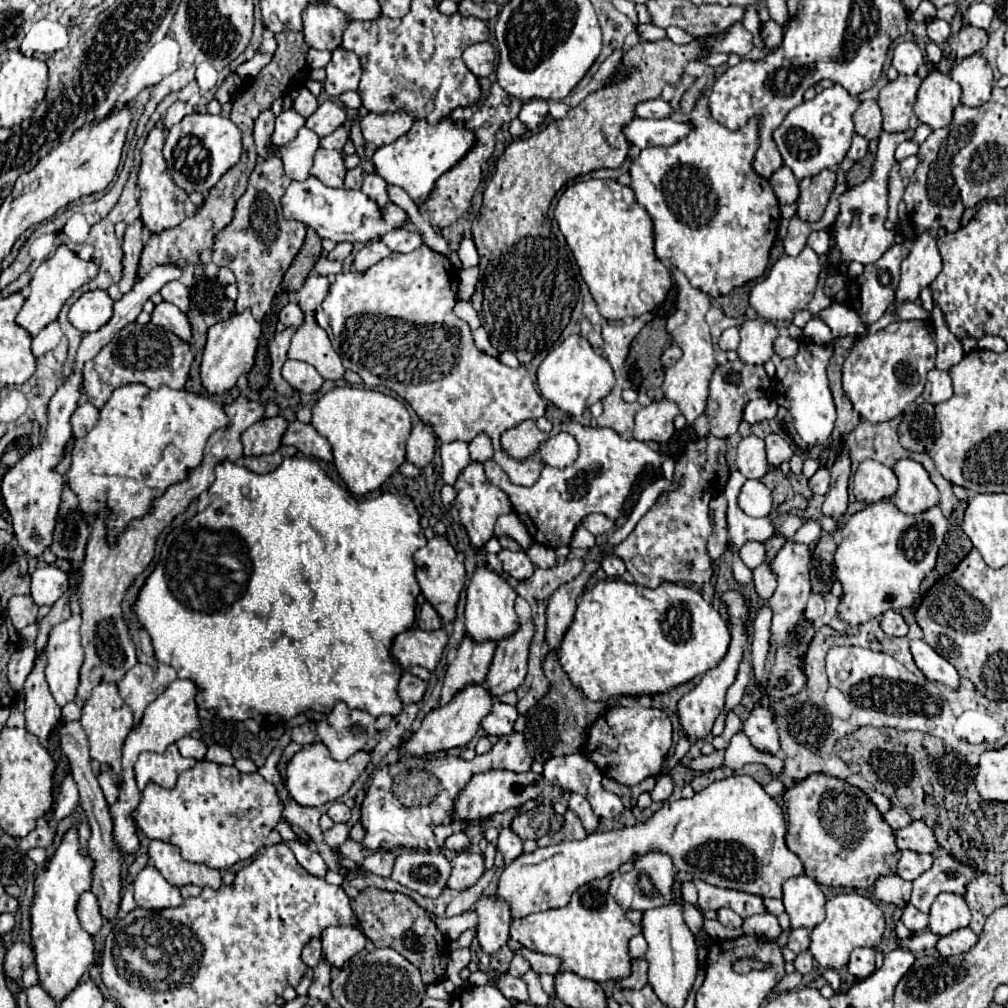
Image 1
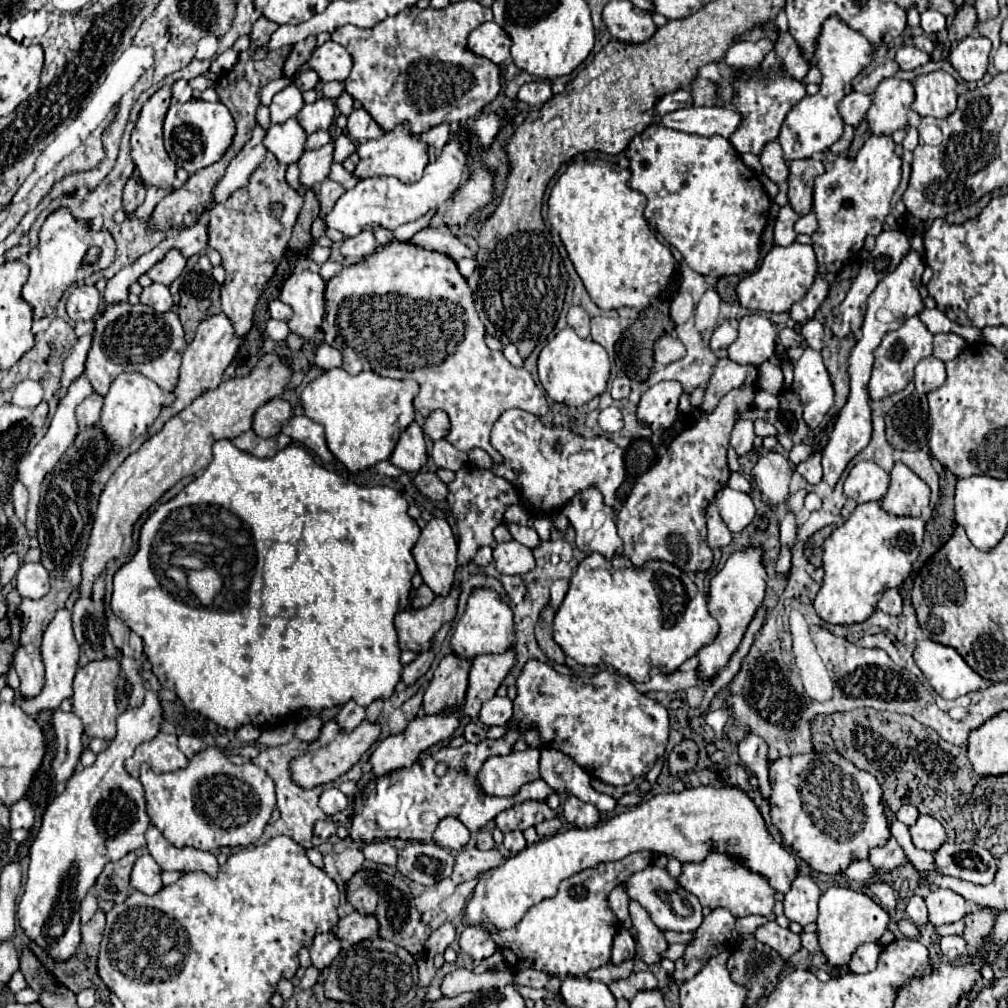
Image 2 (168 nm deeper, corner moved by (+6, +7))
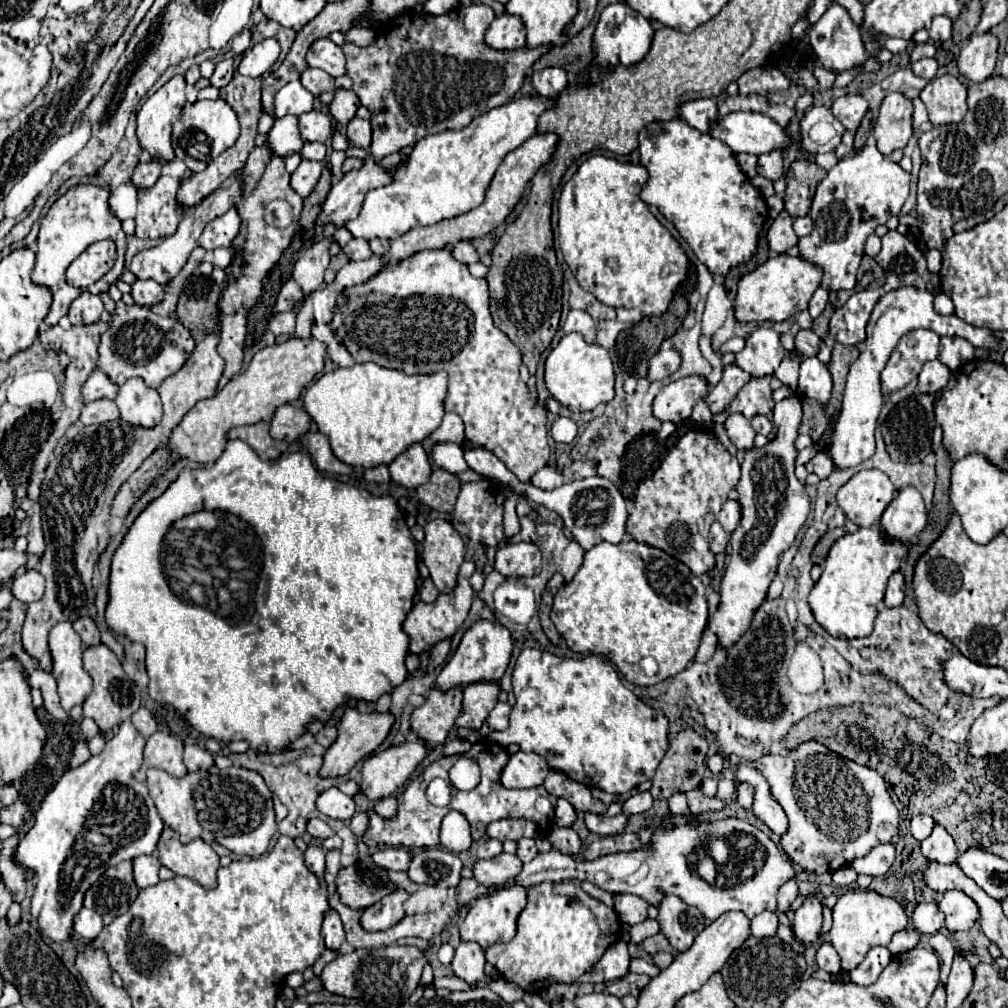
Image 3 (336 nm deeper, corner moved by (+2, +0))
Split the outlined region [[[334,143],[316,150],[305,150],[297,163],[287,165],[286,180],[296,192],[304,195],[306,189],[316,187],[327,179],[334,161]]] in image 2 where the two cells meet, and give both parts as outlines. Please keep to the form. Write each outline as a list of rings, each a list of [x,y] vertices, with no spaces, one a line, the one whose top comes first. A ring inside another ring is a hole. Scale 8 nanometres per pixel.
[[[334,143],[316,150],[305,150],[297,165],[299,168],[299,182],[306,189],[316,187],[327,179],[331,171],[331,163],[334,161]]]
[[[292,163],[287,165],[286,168],[286,180],[292,188],[295,189],[296,192],[300,192],[300,194],[304,195],[306,188],[301,185],[299,182],[299,168],[297,163]]]

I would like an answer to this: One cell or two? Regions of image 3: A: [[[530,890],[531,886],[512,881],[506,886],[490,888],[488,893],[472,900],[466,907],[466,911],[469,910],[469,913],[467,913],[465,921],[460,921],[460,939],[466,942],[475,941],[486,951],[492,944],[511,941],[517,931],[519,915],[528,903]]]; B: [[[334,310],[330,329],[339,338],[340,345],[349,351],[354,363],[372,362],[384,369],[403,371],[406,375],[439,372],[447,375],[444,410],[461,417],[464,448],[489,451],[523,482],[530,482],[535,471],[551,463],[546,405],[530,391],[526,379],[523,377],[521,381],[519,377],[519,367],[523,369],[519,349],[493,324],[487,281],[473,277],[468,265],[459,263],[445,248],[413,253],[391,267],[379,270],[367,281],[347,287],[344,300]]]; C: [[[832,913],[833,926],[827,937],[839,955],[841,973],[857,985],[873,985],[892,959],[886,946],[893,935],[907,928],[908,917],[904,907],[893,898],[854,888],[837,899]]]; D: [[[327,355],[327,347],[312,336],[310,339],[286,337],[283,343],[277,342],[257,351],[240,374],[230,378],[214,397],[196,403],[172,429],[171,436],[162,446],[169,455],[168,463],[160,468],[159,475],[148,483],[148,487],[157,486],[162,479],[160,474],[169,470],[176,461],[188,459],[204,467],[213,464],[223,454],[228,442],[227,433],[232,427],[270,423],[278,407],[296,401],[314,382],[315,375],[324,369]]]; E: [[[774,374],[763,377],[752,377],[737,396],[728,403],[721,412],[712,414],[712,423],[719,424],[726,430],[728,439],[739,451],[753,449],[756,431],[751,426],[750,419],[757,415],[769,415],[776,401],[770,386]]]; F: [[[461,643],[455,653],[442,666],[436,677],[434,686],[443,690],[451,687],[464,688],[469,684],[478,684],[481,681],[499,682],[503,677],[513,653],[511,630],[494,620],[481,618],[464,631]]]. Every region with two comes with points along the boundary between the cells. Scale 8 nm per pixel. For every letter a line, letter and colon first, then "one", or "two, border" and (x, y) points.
A: one
B: one
C: two, border (885, 946), (873, 946), (859, 964), (845, 973)
D: one
E: two, border (749, 420), (743, 414), (734, 413), (726, 419), (723, 427)
F: one

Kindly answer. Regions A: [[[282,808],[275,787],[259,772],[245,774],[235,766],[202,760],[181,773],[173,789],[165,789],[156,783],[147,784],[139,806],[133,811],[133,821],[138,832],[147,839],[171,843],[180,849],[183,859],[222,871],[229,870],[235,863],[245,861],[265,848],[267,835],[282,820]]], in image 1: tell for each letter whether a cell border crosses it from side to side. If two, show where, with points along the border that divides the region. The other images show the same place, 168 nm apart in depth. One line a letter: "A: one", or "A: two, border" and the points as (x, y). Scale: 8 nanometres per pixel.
A: one

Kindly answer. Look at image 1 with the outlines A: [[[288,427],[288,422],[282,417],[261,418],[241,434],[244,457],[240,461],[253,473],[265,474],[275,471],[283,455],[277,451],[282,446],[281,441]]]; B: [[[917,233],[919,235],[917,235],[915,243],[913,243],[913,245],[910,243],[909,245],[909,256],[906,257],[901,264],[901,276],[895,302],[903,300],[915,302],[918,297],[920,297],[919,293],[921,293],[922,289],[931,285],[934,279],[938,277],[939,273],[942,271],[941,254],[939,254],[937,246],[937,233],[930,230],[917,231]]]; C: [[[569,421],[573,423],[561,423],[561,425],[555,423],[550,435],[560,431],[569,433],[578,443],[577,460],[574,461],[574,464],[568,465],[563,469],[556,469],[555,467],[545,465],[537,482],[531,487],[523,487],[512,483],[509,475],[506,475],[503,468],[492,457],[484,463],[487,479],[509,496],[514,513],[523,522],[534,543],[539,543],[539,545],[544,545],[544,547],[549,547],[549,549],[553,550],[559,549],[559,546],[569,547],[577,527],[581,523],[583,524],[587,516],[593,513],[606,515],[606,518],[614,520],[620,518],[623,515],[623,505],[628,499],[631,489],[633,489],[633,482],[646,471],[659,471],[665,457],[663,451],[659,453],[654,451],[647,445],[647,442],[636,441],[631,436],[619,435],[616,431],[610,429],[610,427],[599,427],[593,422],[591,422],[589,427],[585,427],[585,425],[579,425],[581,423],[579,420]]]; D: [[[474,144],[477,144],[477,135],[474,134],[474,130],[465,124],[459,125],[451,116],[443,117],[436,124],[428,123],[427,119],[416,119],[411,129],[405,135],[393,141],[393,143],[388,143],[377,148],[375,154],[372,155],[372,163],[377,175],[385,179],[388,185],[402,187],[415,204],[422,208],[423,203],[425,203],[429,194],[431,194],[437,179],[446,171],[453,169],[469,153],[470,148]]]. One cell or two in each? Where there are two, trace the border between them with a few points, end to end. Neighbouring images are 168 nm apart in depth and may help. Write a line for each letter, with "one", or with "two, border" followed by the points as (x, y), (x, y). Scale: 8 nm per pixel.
A: two, border (276, 451), (257, 456), (244, 456)
B: one
C: one
D: one

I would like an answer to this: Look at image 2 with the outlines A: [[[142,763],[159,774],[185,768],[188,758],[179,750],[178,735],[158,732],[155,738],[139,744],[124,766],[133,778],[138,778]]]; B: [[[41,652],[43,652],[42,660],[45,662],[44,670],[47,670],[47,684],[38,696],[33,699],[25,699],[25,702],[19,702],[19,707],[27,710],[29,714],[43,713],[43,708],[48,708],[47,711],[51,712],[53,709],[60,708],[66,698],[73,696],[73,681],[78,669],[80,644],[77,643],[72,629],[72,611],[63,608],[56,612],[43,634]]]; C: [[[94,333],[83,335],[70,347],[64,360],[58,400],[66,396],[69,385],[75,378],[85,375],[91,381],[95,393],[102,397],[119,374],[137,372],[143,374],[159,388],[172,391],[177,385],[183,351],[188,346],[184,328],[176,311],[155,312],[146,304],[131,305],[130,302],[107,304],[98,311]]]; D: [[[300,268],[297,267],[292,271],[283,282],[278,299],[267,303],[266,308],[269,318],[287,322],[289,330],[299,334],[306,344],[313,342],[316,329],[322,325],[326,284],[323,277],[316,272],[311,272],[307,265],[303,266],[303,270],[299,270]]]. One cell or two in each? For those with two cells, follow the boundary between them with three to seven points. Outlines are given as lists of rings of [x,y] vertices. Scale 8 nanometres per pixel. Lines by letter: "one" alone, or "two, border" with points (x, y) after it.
A: one
B: one
C: two, border (92, 335), (91, 345), (84, 362), (84, 372)
D: two, border (278, 299), (286, 303), (292, 311), (288, 322)

